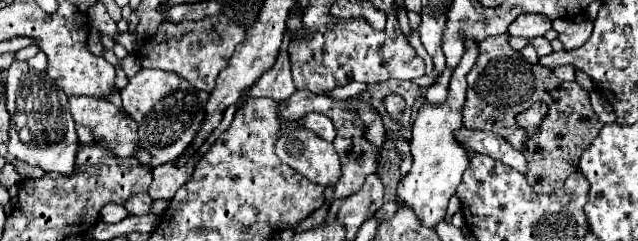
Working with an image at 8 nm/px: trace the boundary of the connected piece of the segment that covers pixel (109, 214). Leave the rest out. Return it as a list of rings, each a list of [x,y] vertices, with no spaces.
[[[107,204],[103,210],[101,210],[101,220],[103,222],[109,222],[109,224],[115,224],[115,222],[121,222],[123,218],[127,218],[129,212],[125,210],[125,206],[119,206],[119,204]]]

